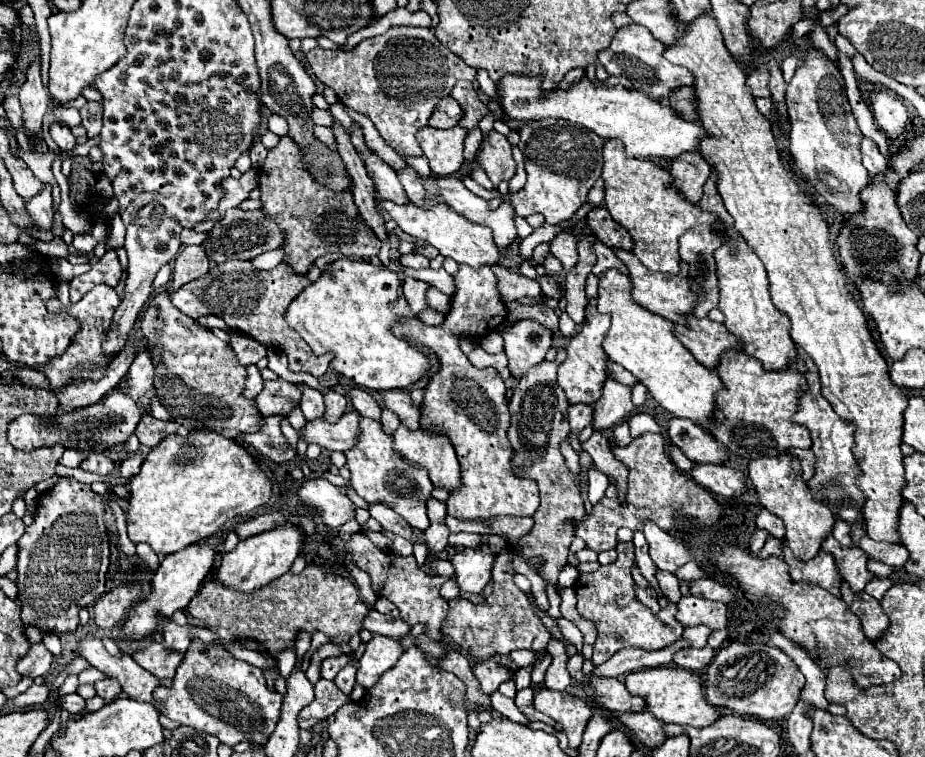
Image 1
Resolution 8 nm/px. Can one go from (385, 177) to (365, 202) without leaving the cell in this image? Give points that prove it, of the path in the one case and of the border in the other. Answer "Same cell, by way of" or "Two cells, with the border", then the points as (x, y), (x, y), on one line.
Two cells, with the border (354, 143), (354, 149), (361, 156), (366, 171), (373, 181), (375, 206), (379, 214), (385, 217)

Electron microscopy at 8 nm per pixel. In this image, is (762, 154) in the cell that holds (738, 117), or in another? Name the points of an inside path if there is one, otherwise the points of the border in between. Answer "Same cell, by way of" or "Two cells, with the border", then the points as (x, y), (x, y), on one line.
Same cell, by way of (757, 144)

